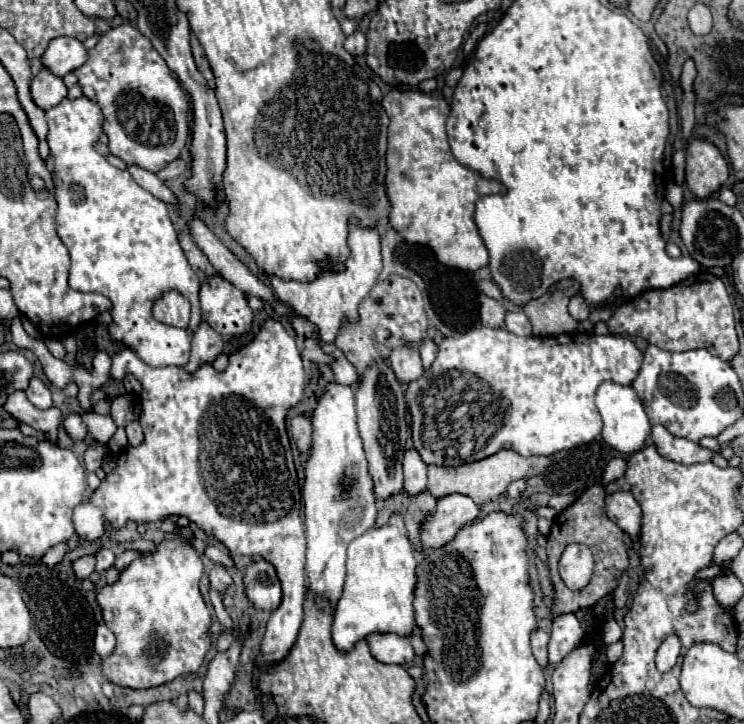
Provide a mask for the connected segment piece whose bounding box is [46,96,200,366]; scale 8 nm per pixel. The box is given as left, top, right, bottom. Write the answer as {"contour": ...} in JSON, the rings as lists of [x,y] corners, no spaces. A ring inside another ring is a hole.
{"contour":[[[86,96],[78,100],[64,98],[58,106],[46,110],[48,120],[48,144],[50,156],[46,158],[46,166],[54,176],[56,184],[56,200],[58,200],[58,236],[66,244],[70,252],[70,288],[80,292],[100,292],[112,300],[112,324],[110,334],[114,340],[132,348],[146,364],[150,366],[186,366],[190,358],[190,340],[192,332],[200,324],[200,278],[190,268],[180,244],[178,234],[170,222],[168,208],[164,202],[156,200],[150,192],[140,188],[126,170],[112,166],[102,154],[96,152],[94,144],[102,134],[104,114],[94,100]],[[168,290],[180,292],[192,304],[192,318],[188,330],[180,330],[168,324],[158,322],[152,316],[154,302]]]}

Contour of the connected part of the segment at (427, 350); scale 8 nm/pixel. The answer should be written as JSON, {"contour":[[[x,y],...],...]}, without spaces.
{"contour":[[[427,339],[421,343],[420,357],[425,370],[432,365],[432,362],[436,357],[436,350],[437,345],[431,339]]]}

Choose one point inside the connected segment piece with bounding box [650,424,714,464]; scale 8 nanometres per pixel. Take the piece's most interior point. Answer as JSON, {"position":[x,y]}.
{"position":[676,449]}

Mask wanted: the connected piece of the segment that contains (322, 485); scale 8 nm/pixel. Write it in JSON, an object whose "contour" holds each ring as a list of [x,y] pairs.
{"contour":[[[328,382],[312,414],[312,450],[304,468],[304,524],[306,524],[306,584],[330,602],[336,602],[344,586],[344,562],[348,544],[376,522],[378,500],[368,476],[368,460],[356,422],[354,388]]]}

